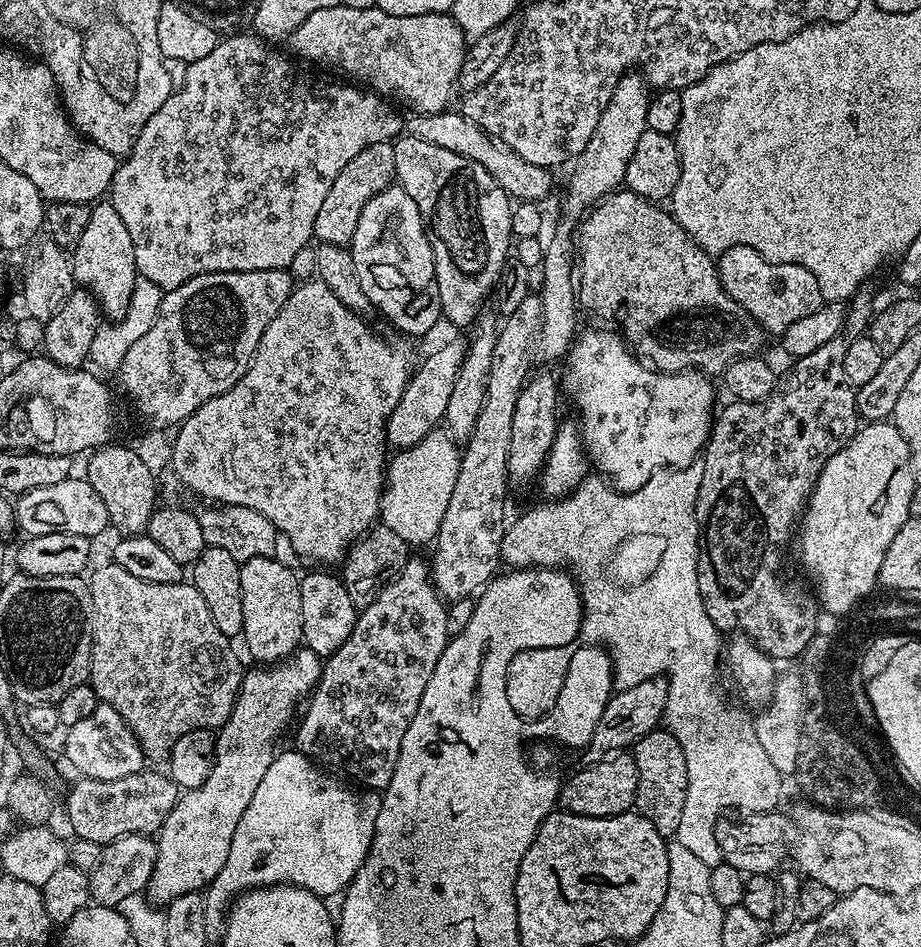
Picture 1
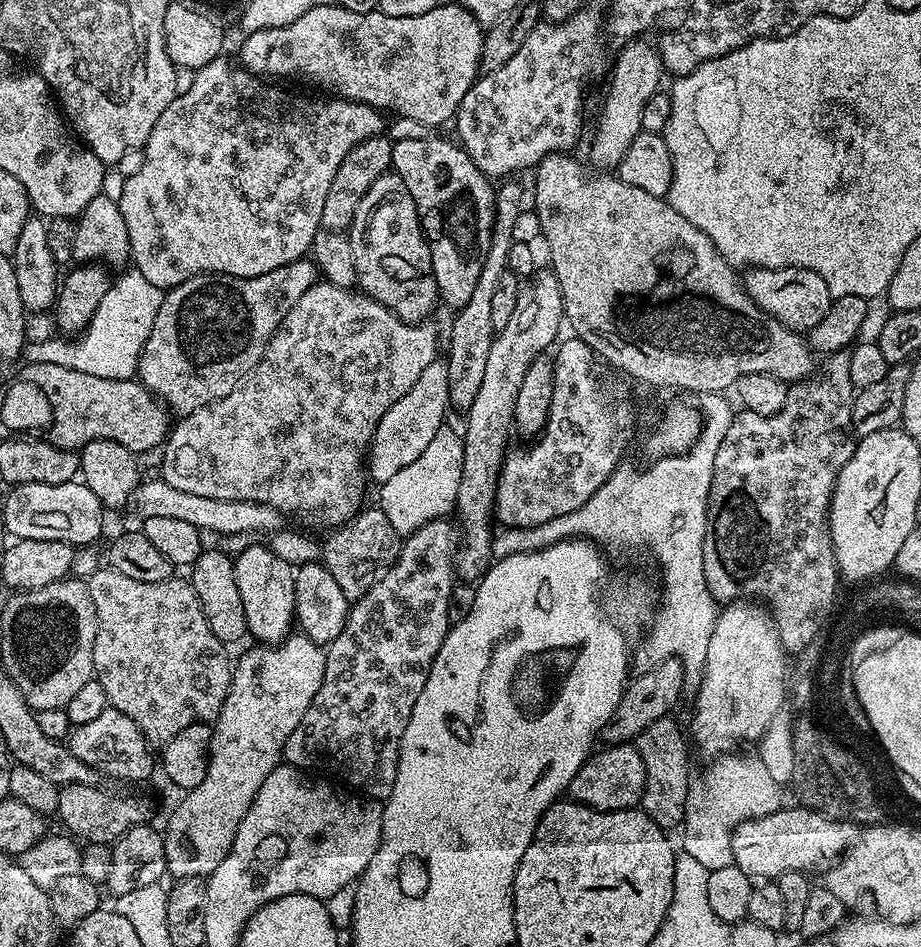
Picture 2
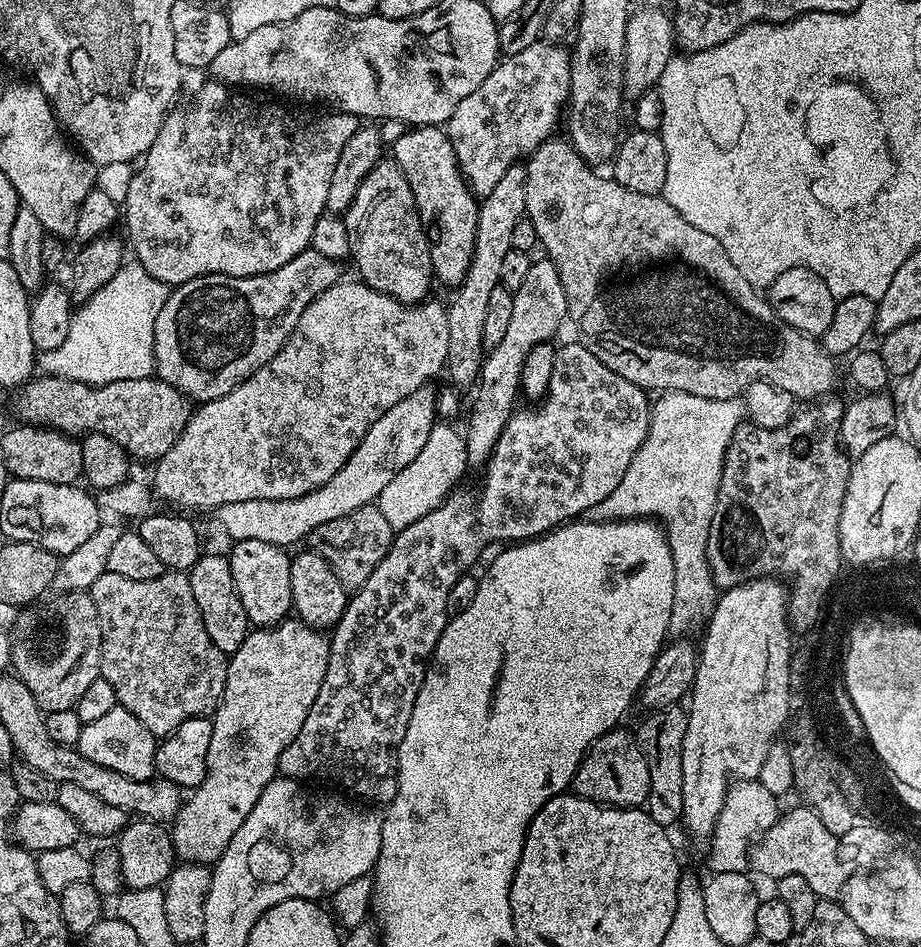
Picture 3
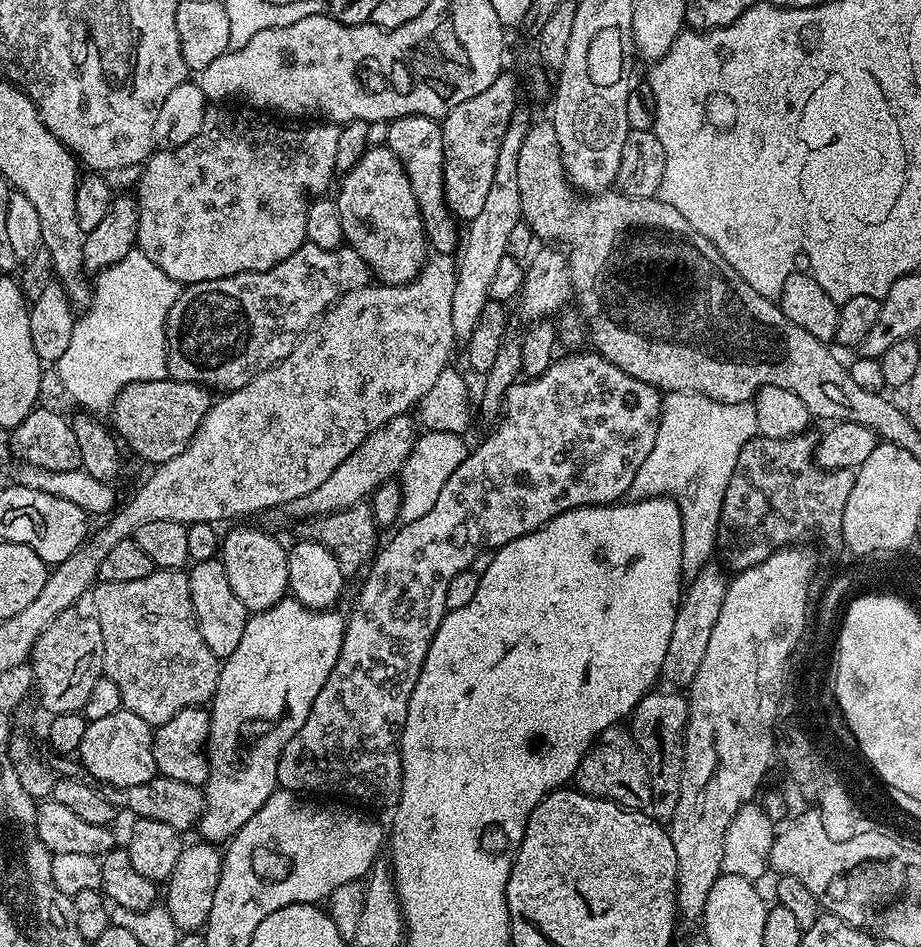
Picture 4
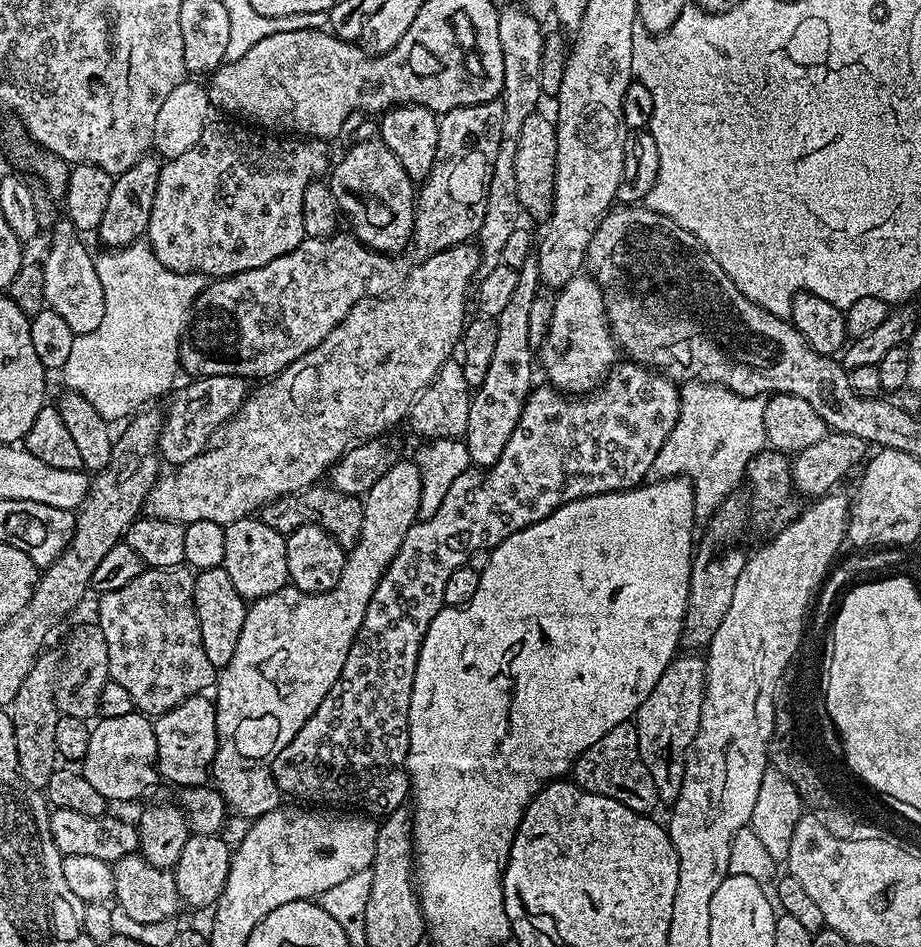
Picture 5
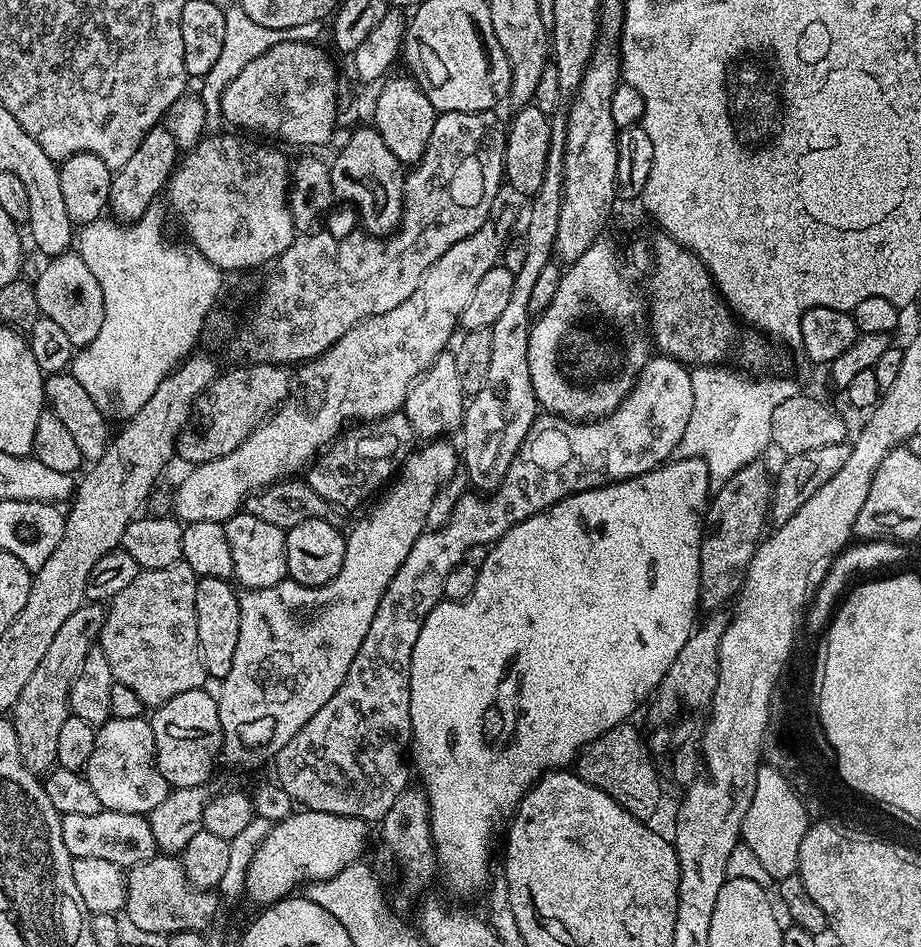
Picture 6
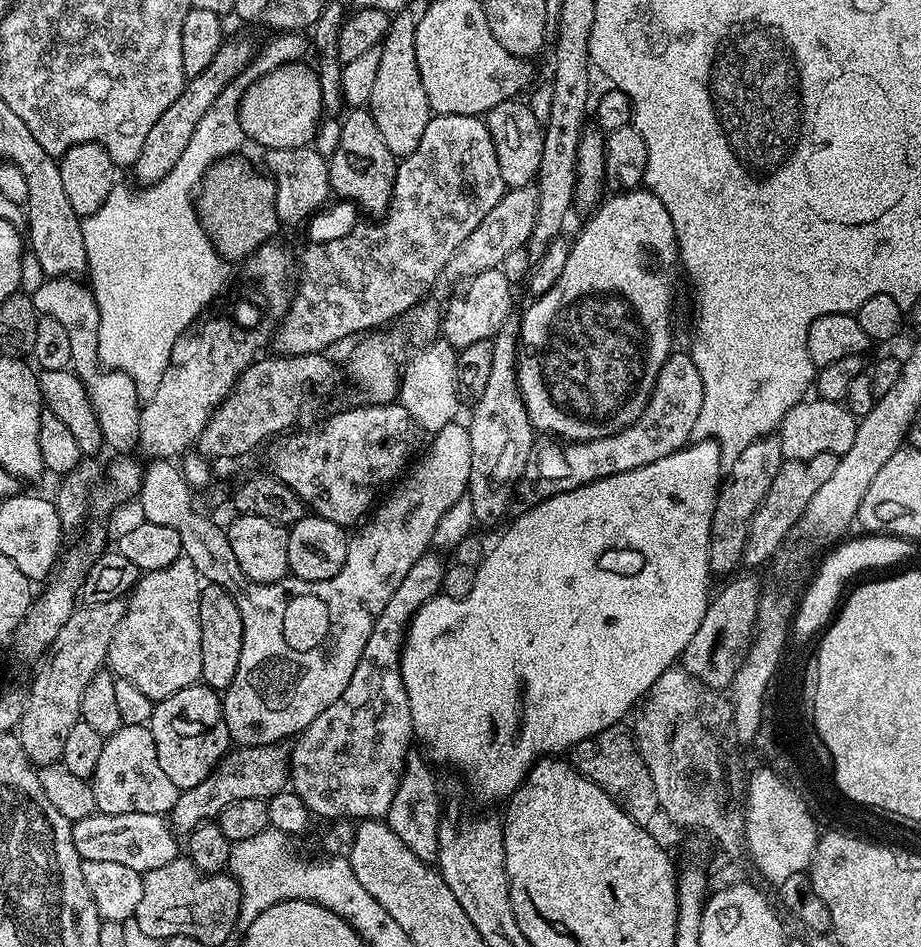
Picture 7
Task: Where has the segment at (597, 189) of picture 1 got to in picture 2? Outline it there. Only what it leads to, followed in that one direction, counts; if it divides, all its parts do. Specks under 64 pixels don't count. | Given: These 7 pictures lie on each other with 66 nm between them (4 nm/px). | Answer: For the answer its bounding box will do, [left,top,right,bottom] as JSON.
[592,38,665,170]

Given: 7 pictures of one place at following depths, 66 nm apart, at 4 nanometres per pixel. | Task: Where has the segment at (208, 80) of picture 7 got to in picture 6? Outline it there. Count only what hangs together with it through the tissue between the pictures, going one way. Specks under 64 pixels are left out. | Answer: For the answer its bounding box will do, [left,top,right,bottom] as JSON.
[108,126,178,222]

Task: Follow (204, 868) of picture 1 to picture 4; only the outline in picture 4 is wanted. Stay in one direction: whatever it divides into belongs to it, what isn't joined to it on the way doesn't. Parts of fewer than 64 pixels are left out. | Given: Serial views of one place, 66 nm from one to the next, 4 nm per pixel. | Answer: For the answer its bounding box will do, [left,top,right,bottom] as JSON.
[198,598,346,841]

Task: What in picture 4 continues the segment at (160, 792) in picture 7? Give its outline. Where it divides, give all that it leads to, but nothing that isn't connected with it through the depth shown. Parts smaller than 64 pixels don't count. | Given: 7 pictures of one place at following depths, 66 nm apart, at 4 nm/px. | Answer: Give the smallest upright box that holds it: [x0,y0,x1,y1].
[78,710,158,788]

